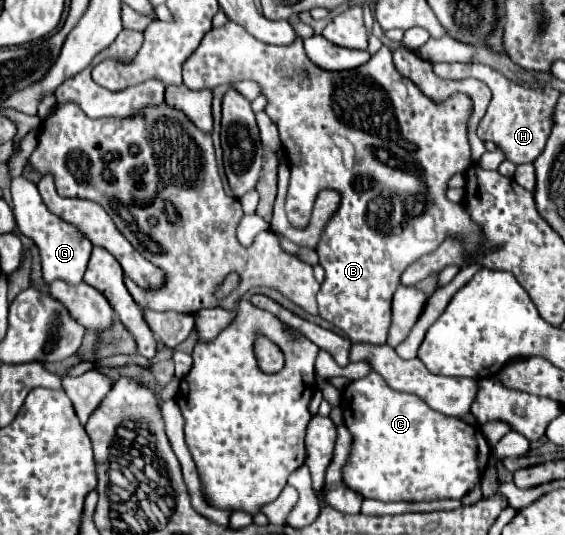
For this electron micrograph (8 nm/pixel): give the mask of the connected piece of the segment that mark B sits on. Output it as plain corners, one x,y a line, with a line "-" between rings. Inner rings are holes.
226,22
220,28
212,28
200,42
200,46
190,54
190,58
184,62
182,66
182,74
184,74
184,84
192,90
200,90
200,88
216,88
220,84
230,84
230,82
238,82
238,80
254,80
262,86
262,94
268,98
268,106
266,106
266,114
278,124
280,130
280,140
282,140
282,148
286,152
286,158
290,160
290,188
288,188
288,196
286,196
286,214
288,220
294,228
306,228
310,222
310,214
312,214
312,206
316,200
316,194
324,188
334,188
340,192
342,202
338,212
330,218
328,226
324,228
324,234
320,238
320,244
316,248
318,256
320,256
320,264
326,270
326,280
318,292
318,308
320,308
320,316
324,320
328,320
330,324
338,326
350,340
362,340
362,342
370,342
370,344
384,344
388,338
388,328
392,322
392,296
396,292
396,288
400,286
400,274
406,270
406,266
410,266
416,258
420,258
422,254
432,252
434,248
438,248
440,242
444,242
446,238
458,238
466,258
476,258
478,250
484,244
484,230
480,224
476,224
470,214
466,204
454,204
446,198
446,190
448,190
448,180
456,174
456,172
464,172
472,166
472,156
470,156
470,144
468,144
468,120
472,116
472,100
466,94
452,94
448,100
444,102
434,102
432,98
424,96
422,90
410,82
408,78
404,78
392,62
392,50
388,46
382,46
364,66
356,68
356,70
344,70
344,72
326,72
320,70
318,66
314,66
308,56
304,54
304,46
302,46
302,38
298,38
292,46
268,46
260,40
256,40
252,34
248,34
240,24
236,22
-
424,226
428,226
432,232
428,232
428,238
424,234

